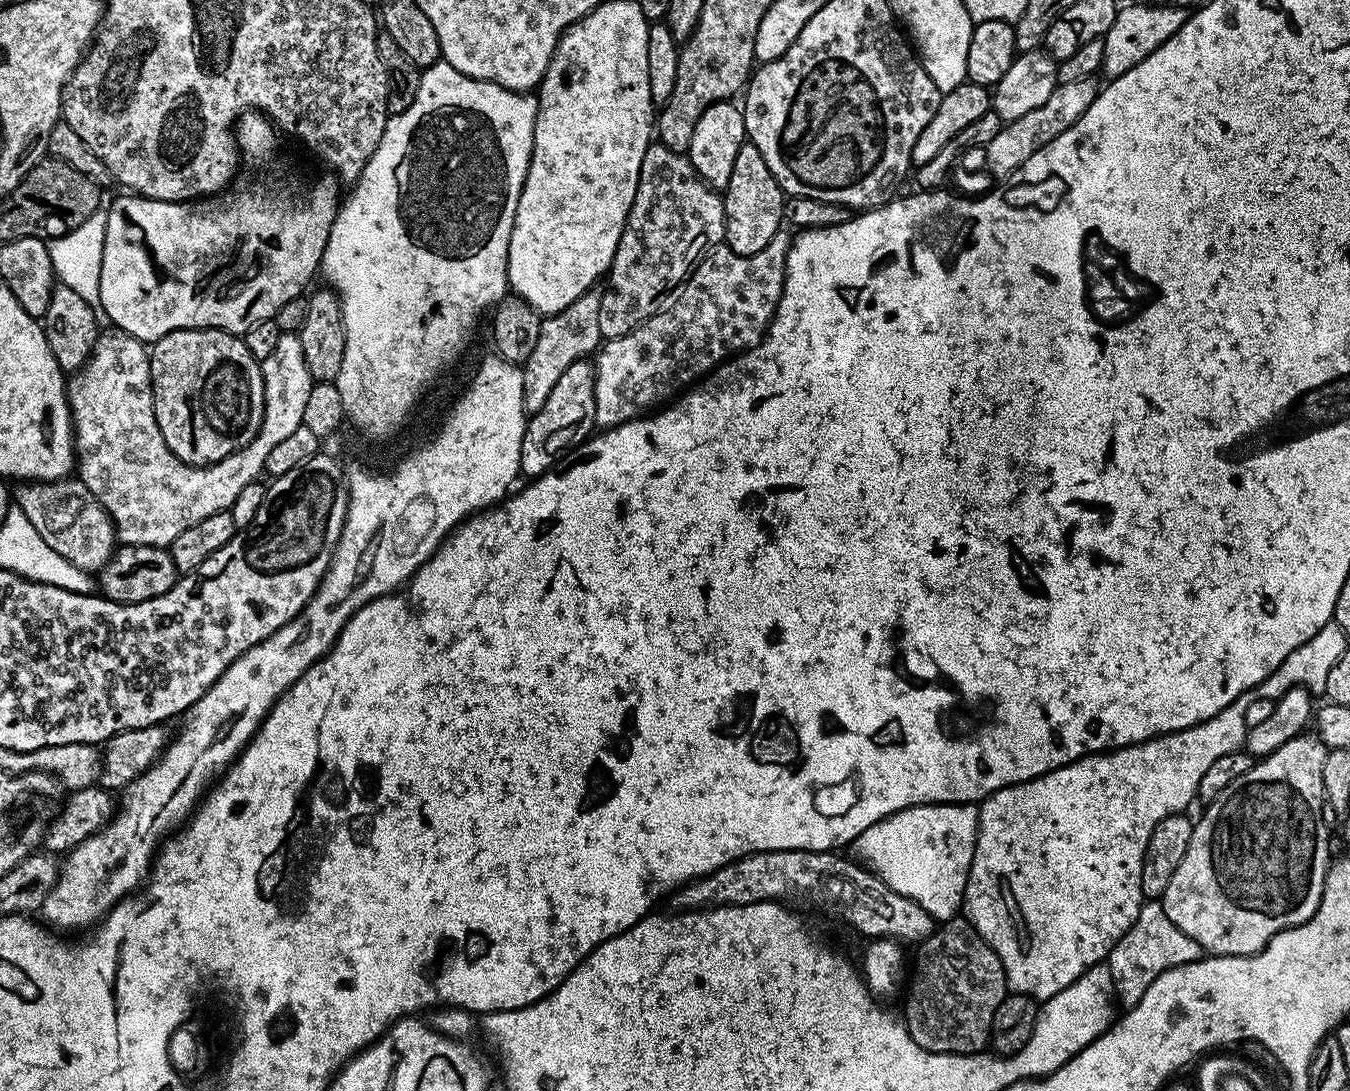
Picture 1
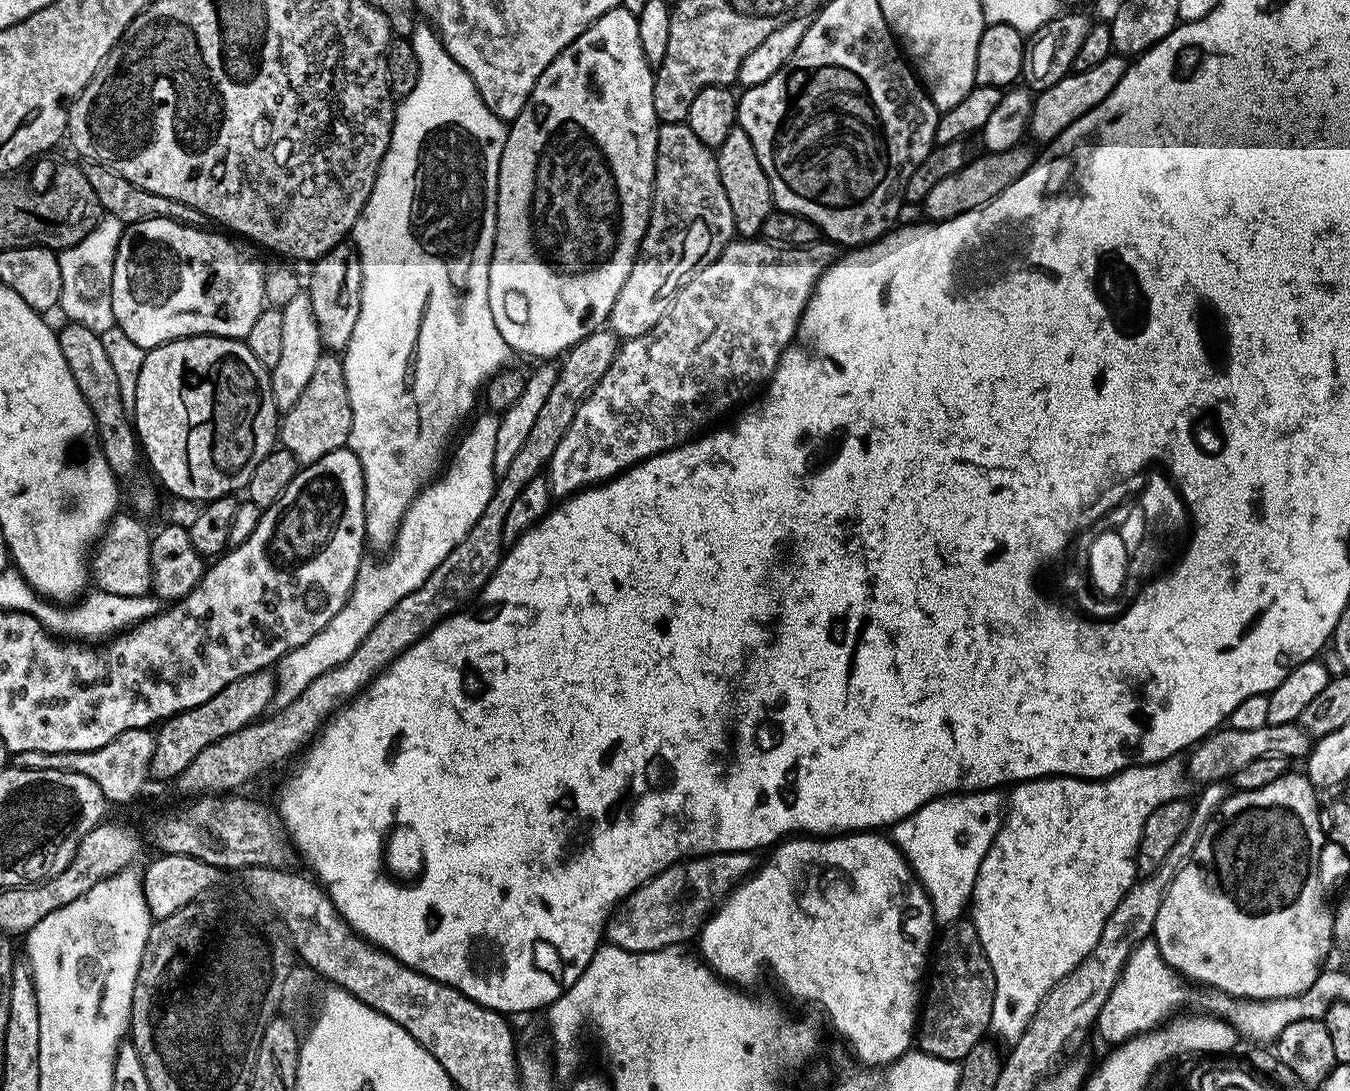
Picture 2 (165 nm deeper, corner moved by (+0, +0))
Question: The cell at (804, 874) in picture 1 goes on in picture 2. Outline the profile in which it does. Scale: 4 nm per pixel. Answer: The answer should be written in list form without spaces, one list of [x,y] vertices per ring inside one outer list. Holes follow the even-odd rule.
[[[712,852],[709,856],[689,856],[671,864],[613,907],[606,929],[607,943],[631,952],[687,945],[687,940],[691,936],[693,939],[708,917],[724,903],[724,897],[757,871],[756,858],[751,852]]]

